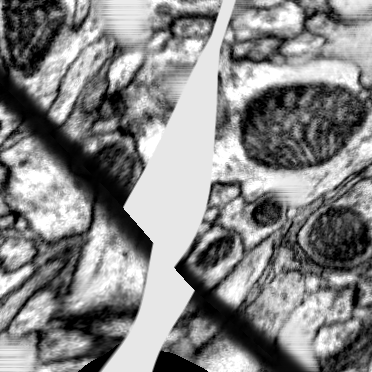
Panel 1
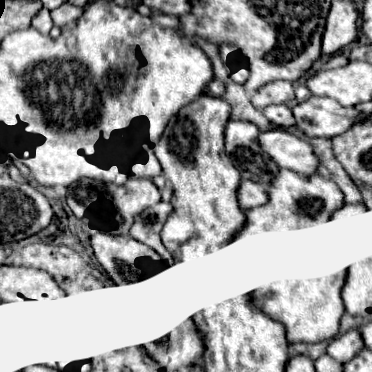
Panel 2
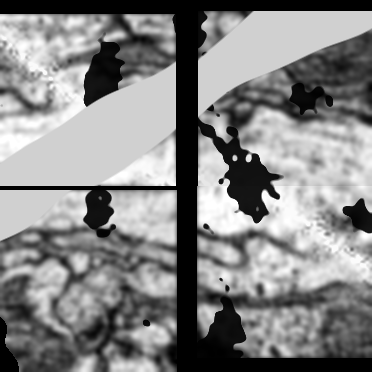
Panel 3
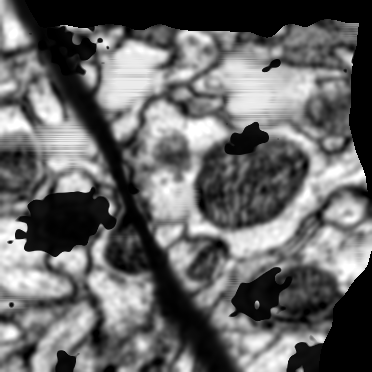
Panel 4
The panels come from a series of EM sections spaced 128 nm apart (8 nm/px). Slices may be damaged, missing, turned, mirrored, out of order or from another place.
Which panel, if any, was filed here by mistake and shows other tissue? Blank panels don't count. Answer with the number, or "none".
3

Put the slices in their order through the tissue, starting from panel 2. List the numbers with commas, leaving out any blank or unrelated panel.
2, 1, 4

